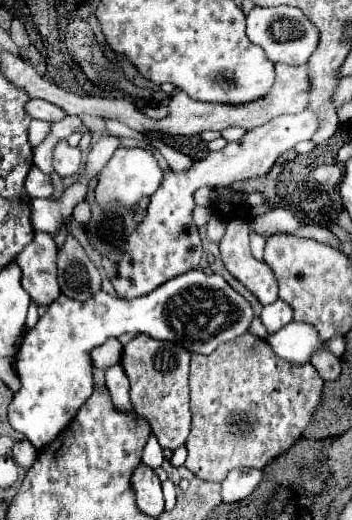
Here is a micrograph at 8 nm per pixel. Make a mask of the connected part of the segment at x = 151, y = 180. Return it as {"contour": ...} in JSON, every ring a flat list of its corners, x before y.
{"contour":[[119,148,113,158,109,160,109,164,101,170,99,174,99,184,95,190,95,198,101,206,109,206,109,202,113,202,113,198,125,206,135,206,139,202,139,198,143,196,151,196,157,186,161,184,163,178,163,170,159,166,159,162,153,158,151,150,143,150,143,148]]}

